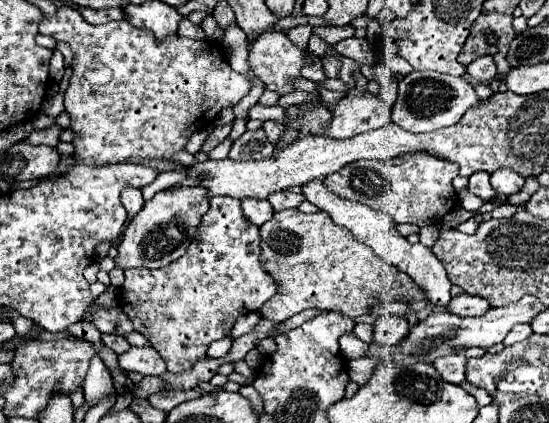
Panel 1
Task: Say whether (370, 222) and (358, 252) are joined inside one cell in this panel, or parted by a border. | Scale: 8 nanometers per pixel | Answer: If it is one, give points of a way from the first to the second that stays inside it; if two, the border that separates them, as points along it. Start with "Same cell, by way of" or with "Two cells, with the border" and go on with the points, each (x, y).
Two cells, with the border (331, 216), (335, 224), (340, 224), (342, 227), (351, 230), (352, 235), (355, 235), (357, 240), (363, 241), (381, 256), (383, 260), (396, 266)

